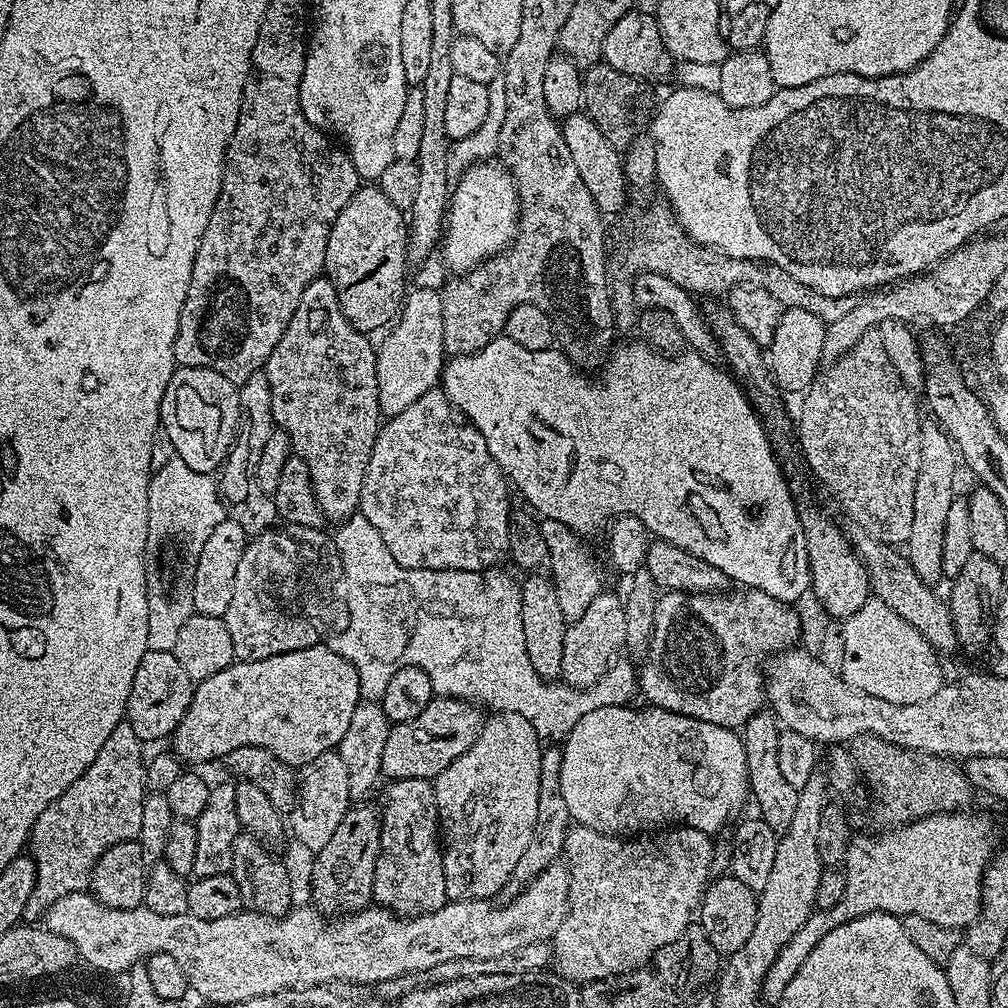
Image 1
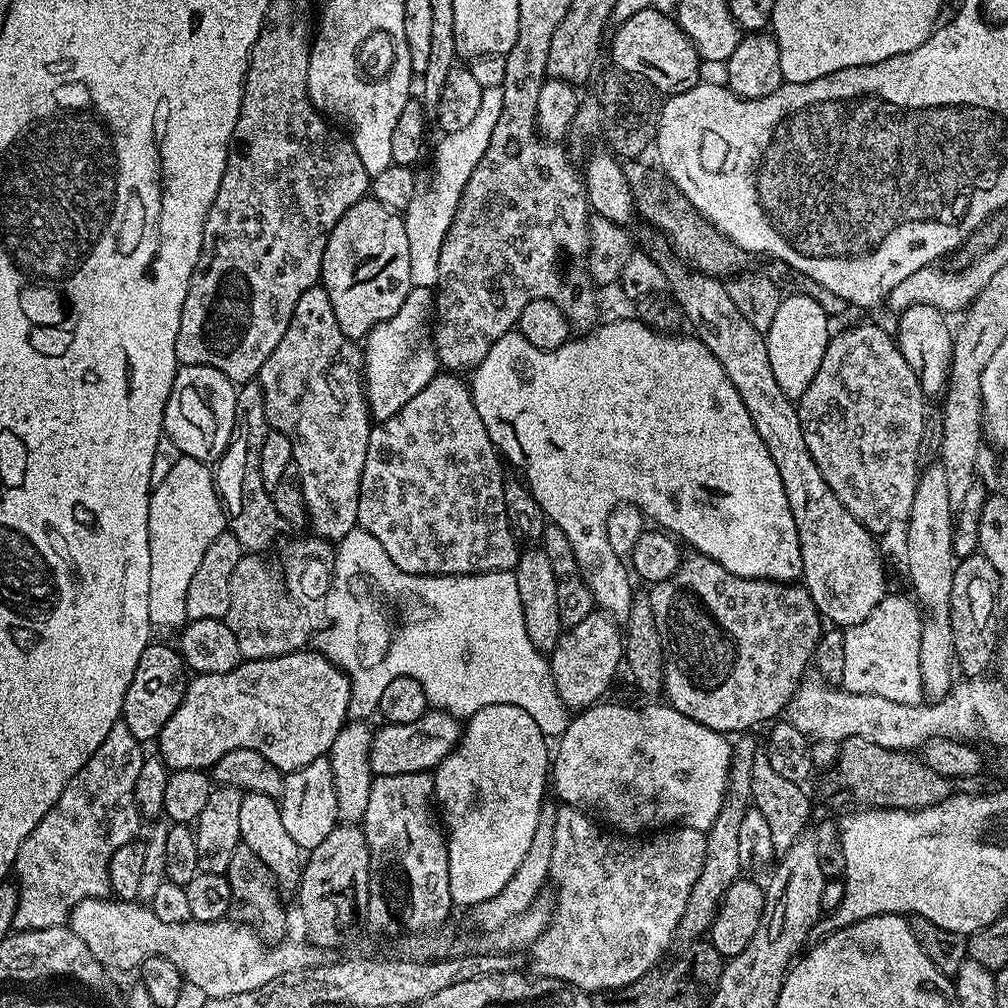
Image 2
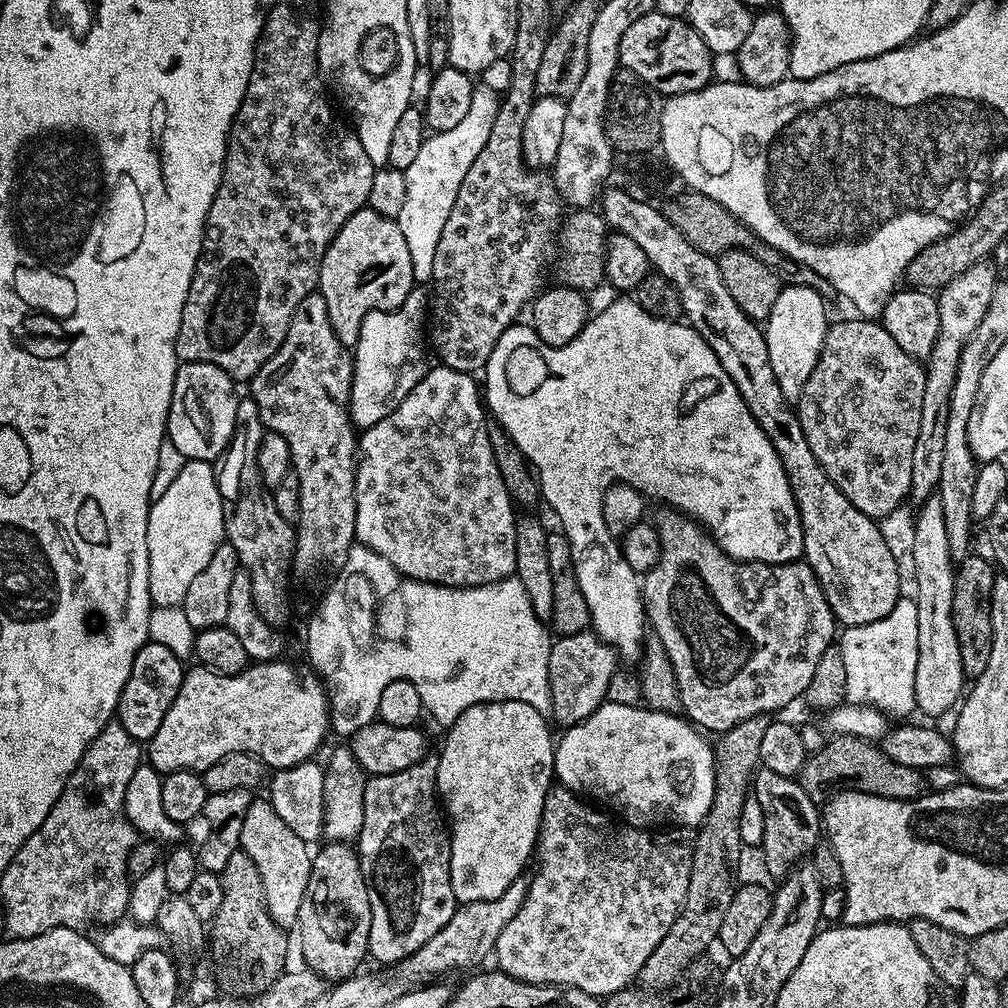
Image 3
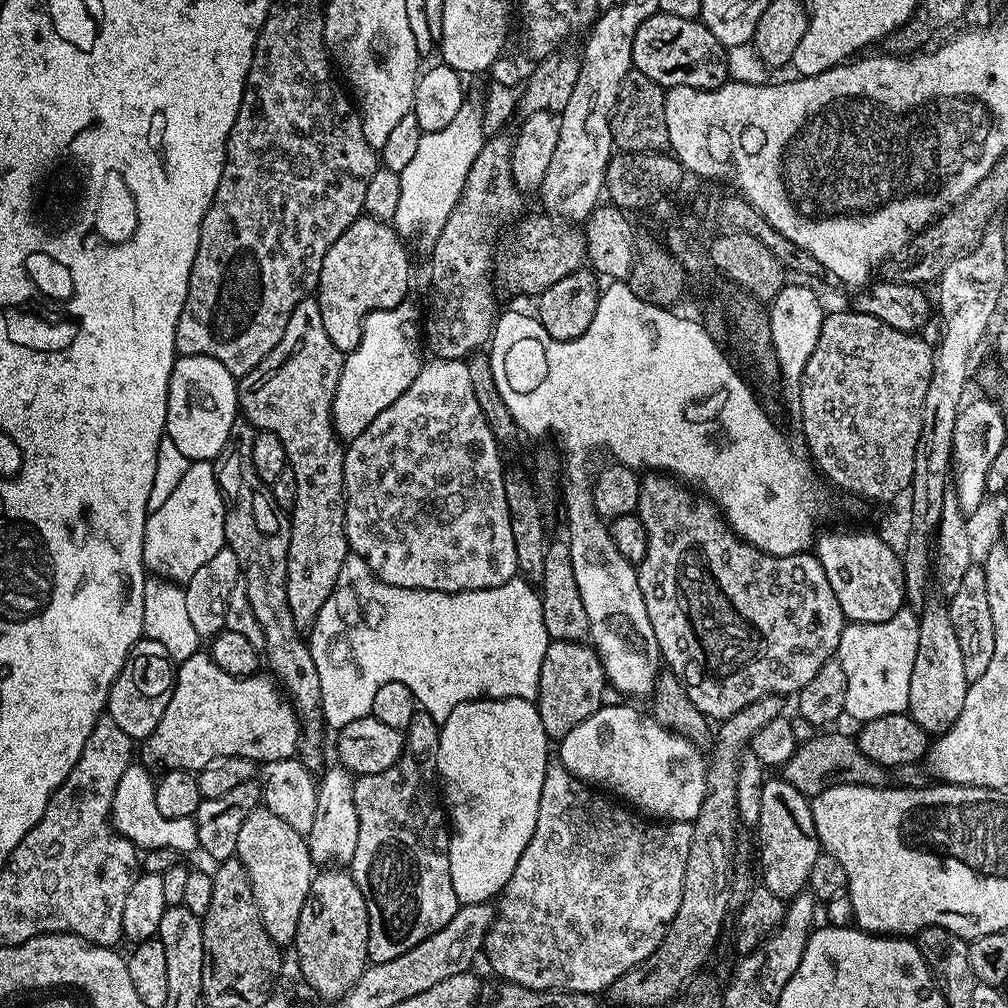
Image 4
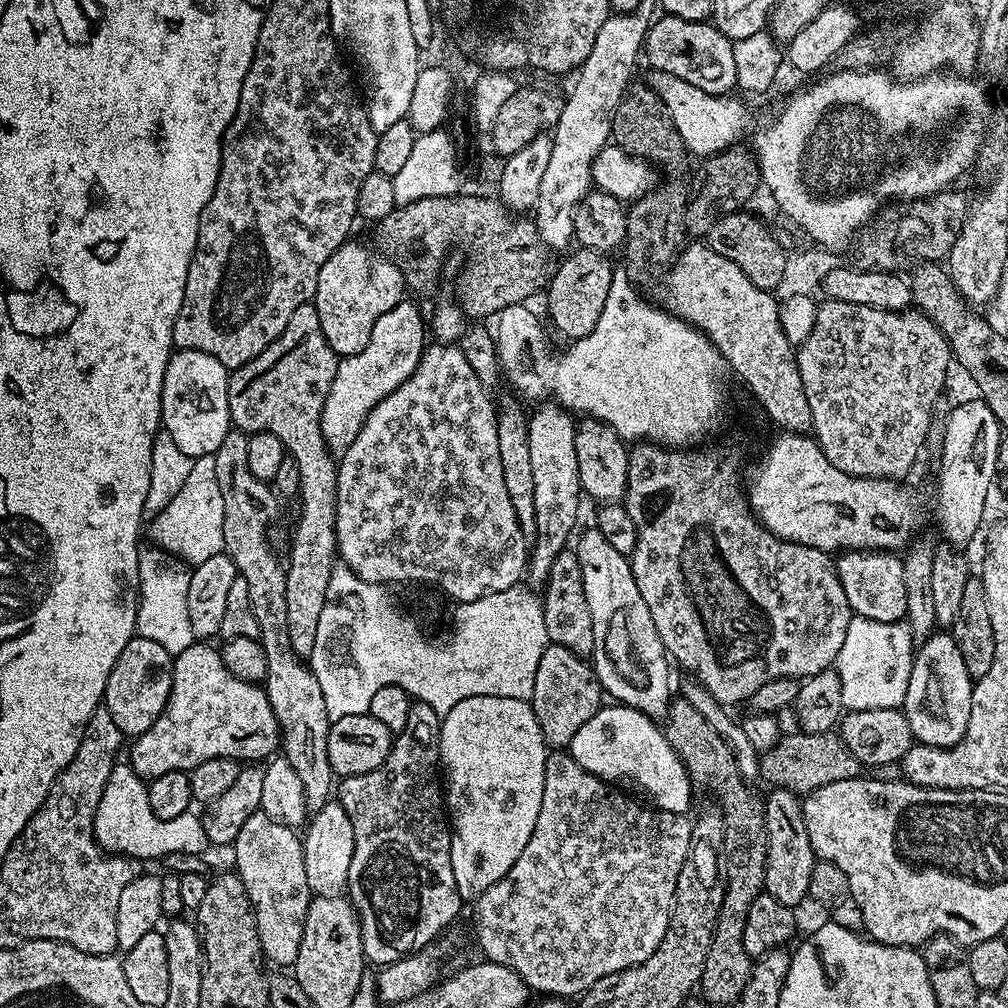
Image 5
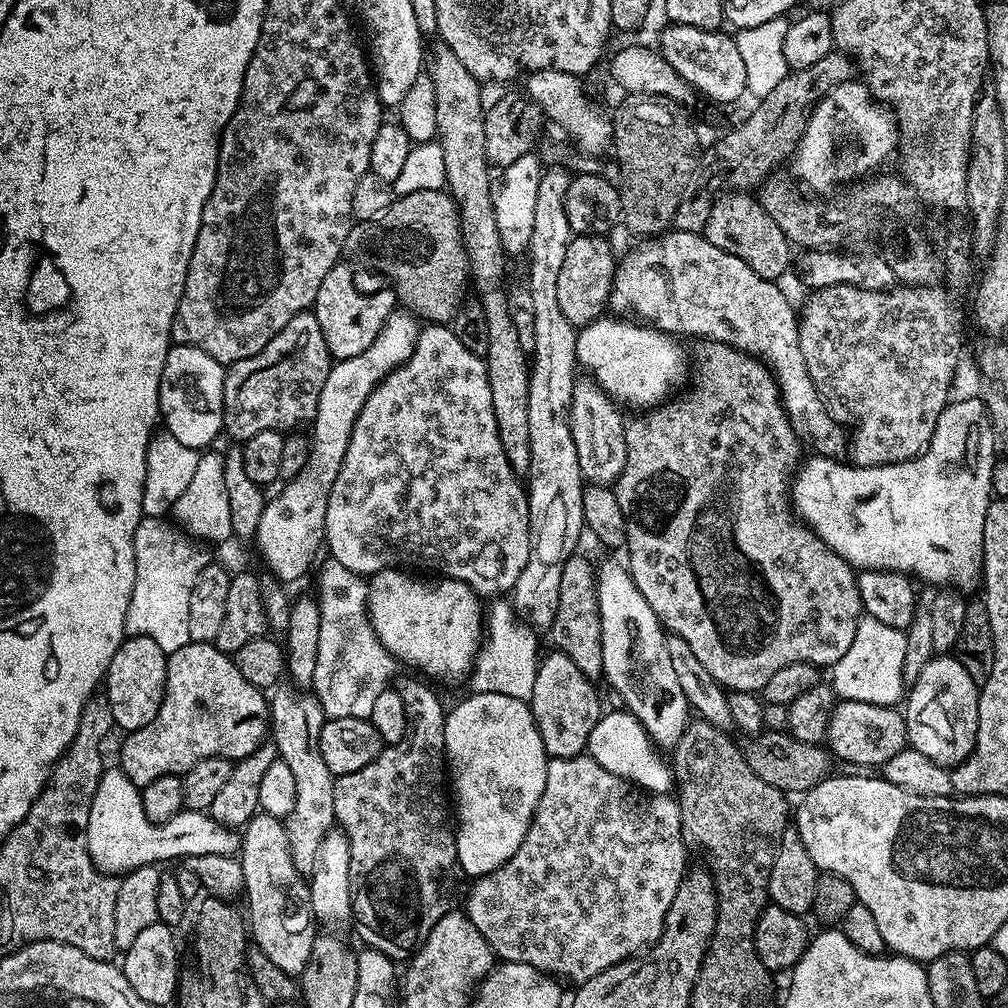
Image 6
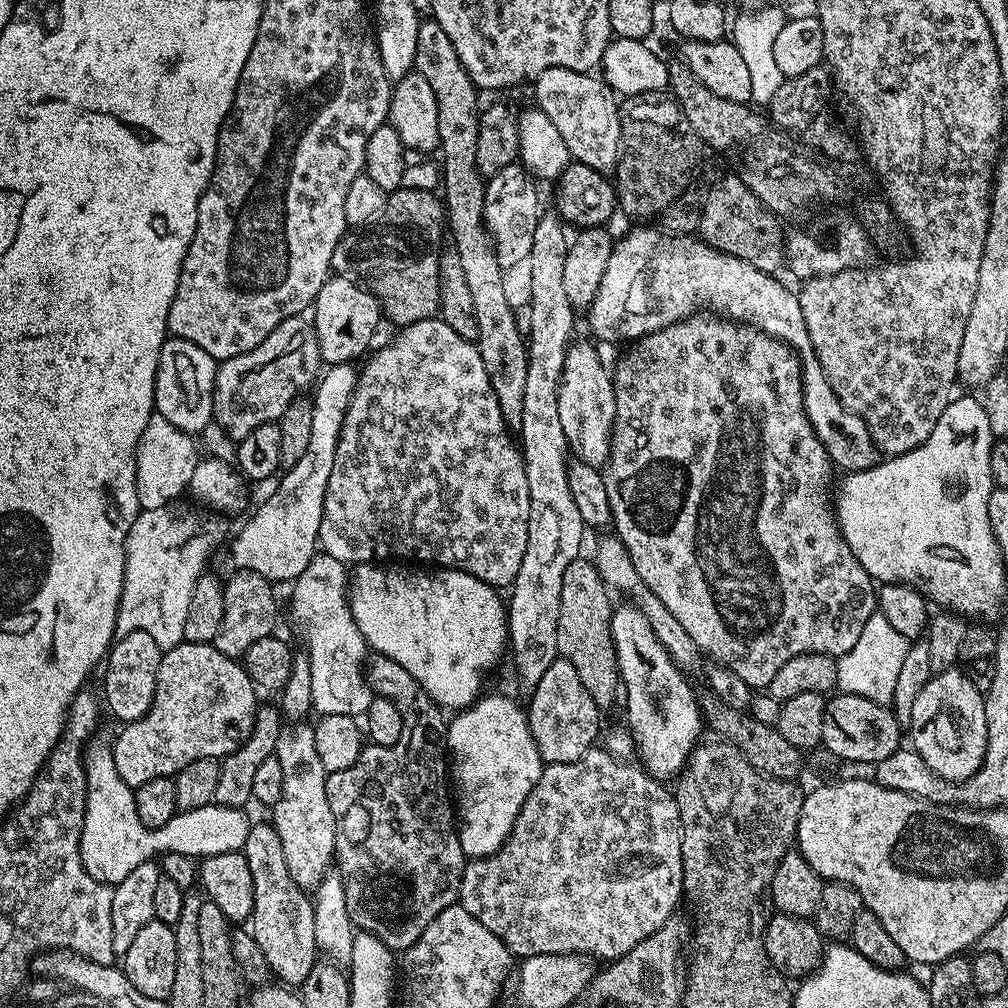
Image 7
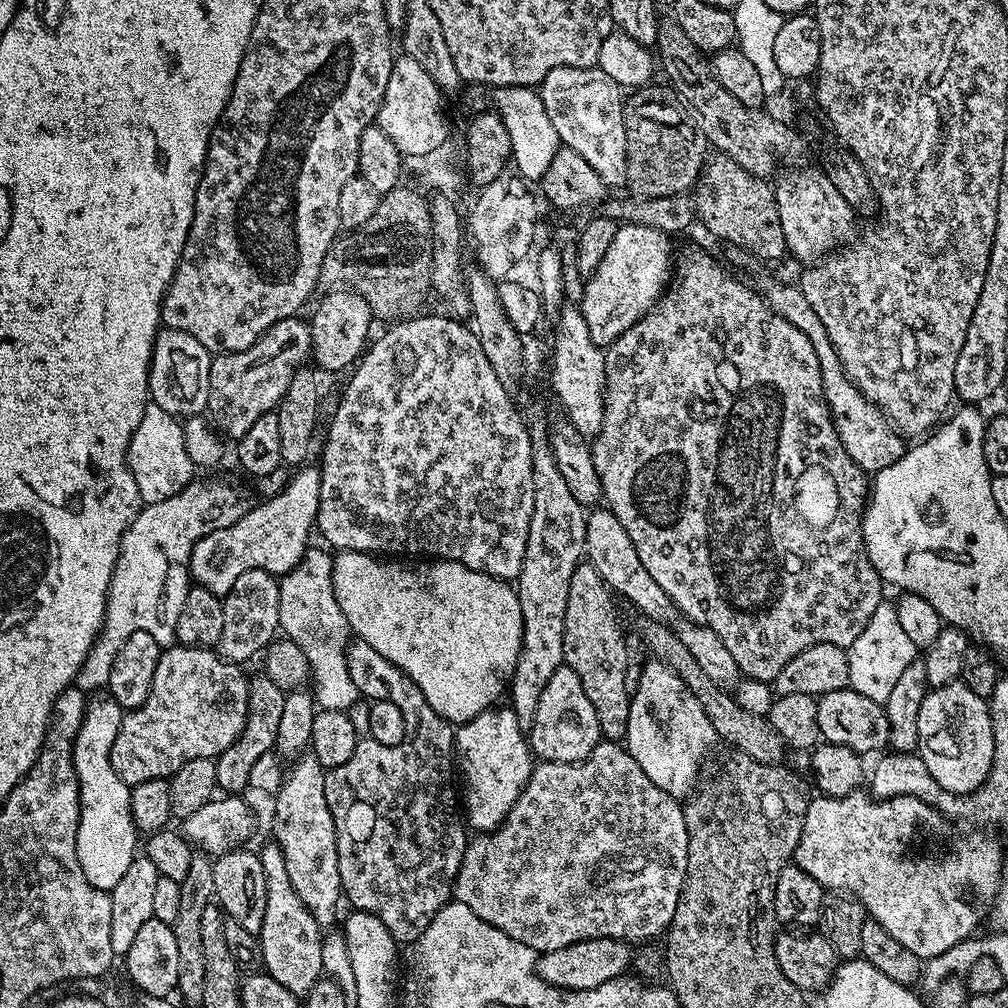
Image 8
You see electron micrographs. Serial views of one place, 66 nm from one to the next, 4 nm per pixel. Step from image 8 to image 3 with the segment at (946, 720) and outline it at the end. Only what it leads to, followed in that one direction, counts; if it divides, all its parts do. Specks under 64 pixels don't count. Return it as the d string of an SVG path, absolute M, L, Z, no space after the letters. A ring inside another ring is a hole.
M933 494L919 505L917 512L920 513L912 528L912 568L916 571L914 599L918 606L918 670L914 670L914 698L921 713L940 716L957 707L966 688L962 654L958 654L958 634L954 634L952 621L956 568L946 542L946 518L942 515L939 495Z

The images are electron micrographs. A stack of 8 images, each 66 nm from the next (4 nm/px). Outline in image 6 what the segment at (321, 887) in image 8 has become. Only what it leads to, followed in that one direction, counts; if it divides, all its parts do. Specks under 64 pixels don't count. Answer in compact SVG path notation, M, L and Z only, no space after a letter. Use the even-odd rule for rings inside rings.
M277 686L271 689L268 700L270 740L276 745L278 758L294 773L294 806L286 817L290 854L294 866L308 874L314 866L314 854L322 838L333 827L334 777L326 766L320 749L320 731L326 719L320 699L308 690L295 686Z

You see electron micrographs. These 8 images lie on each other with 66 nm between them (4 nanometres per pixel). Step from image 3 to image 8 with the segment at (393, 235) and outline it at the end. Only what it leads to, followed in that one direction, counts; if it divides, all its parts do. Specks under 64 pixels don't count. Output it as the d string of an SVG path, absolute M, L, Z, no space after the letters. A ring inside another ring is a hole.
M332 290L325 296L328 297L317 306L316 313L310 316L311 359L321 373L340 372L348 367L351 369L369 347L368 331L374 325L372 311L366 298L362 298L355 290Z

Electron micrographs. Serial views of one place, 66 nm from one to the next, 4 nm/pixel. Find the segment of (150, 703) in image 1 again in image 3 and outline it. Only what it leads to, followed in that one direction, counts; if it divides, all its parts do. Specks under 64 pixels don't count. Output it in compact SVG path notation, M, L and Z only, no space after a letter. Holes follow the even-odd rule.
M149 642L142 646L142 650L138 650L138 654L134 658L134 666L130 666L130 678L126 678L126 686L120 695L118 722L124 727L126 734L130 734L141 742L147 742L154 734L158 734L158 726L162 726L162 718L166 718L166 710L170 710L170 706L182 686L185 671L186 668L182 661L174 654L170 654L170 650L166 650L166 646L158 646Z

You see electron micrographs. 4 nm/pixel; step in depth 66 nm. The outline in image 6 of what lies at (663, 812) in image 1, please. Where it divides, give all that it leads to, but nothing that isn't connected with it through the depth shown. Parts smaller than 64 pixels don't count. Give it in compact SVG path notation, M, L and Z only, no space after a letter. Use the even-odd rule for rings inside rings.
M627 710L620 712L605 711L600 720L590 730L590 738L586 749L602 770L610 770L610 774L618 774L624 780L631 780L635 787L649 794L668 794L673 791L674 777L669 761L664 760L646 730L633 718Z

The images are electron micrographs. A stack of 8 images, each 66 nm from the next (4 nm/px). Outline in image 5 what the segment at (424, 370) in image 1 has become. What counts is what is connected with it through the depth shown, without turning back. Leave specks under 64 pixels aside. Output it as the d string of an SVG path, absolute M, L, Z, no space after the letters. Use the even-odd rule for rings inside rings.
M405 298L386 310L386 314L374 322L370 342L366 342L358 354L343 357L336 365L334 382L330 382L330 394L326 394L326 402L322 406L322 438L333 457L344 456L346 450L350 450L370 410L374 410L374 406L378 406L386 394L398 390L398 386L402 386L402 382L406 382L406 378L410 378L418 366L420 355L426 347L426 316L410 300Z

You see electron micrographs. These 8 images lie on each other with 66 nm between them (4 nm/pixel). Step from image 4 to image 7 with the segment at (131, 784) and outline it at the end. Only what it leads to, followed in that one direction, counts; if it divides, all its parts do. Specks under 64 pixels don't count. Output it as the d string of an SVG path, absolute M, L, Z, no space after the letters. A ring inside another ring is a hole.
M97 734L89 740L84 750L88 793L80 853L82 866L86 866L90 878L109 886L118 885L126 874L130 874L130 870L155 861L158 854L166 852L186 854L193 858L227 852L243 853L246 838L253 826L244 808L231 808L213 802L198 806L198 810L177 811L176 816L161 828L142 826L142 818L138 818L138 810L134 806L134 789L122 782L122 774L118 774L118 766L114 766L112 746L113 741L109 737L107 740L103 734Z

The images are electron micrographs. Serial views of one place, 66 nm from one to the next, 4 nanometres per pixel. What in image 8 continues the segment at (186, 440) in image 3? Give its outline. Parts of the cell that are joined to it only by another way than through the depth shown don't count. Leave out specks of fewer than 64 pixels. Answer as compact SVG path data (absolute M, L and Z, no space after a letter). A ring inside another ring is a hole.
M161 327L156 333L148 375L151 403L162 406L162 410L177 418L201 415L207 409L210 398L210 366L213 359L213 353L206 351L198 338L182 334L182 330Z

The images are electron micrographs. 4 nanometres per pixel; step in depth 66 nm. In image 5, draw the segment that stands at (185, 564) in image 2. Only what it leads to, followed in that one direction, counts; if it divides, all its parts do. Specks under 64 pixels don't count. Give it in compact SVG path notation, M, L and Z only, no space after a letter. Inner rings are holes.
M214 454L197 457L191 466L185 485L178 490L172 502L151 520L153 540L169 555L195 566L212 558L224 549L222 521L225 507L217 478L217 462Z

